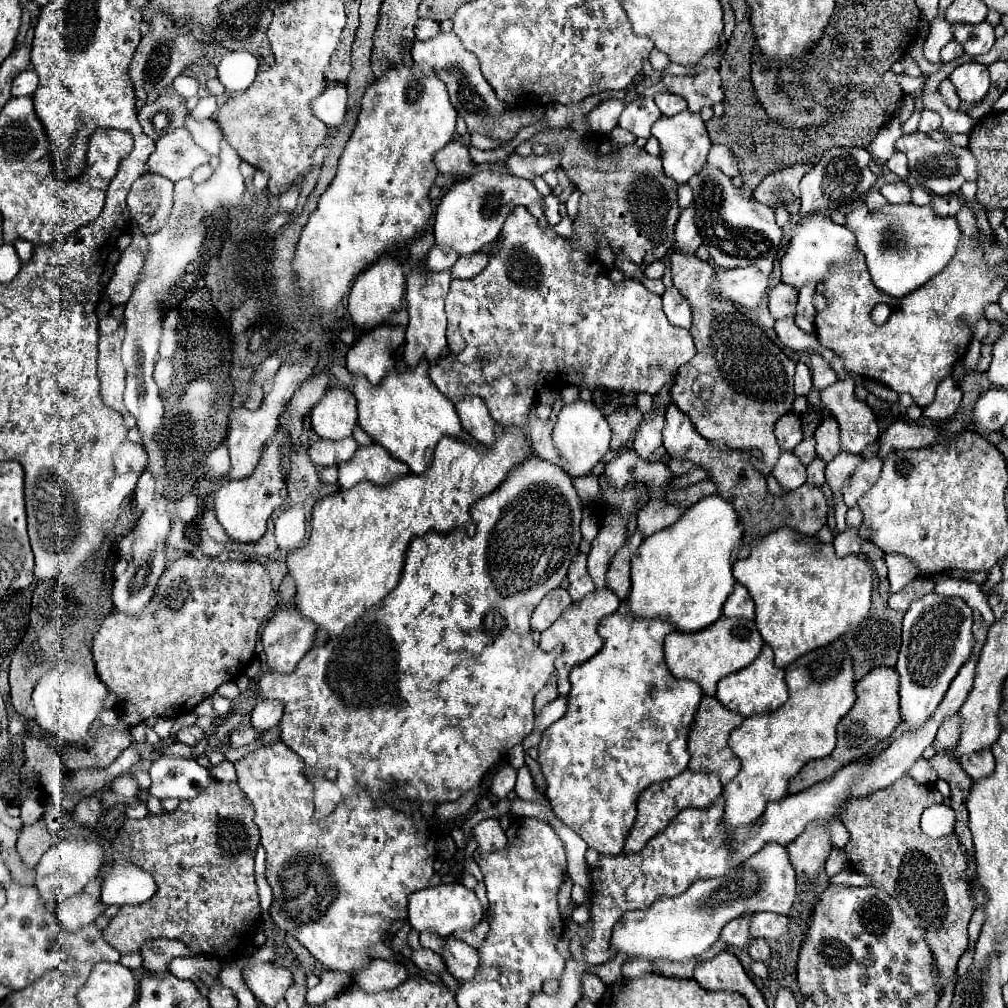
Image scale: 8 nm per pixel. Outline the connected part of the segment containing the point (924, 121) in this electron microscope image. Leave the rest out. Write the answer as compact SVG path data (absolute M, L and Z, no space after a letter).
M923 112L921 122L919 122L919 132L931 132L941 128L941 116L937 112Z

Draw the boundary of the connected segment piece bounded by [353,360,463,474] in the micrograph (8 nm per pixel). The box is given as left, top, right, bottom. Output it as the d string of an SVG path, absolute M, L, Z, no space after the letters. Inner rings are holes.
M421 360L413 370L391 370L377 386L363 380L363 376L353 376L353 396L357 400L359 426L377 444L387 448L391 456L405 462L413 474L419 474L431 462L437 440L441 440L445 434L459 436L463 430L453 402L437 390L427 370L429 362Z

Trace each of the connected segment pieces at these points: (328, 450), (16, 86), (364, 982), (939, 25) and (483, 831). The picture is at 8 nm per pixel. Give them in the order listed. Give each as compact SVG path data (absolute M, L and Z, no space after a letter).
M349 436L339 442L317 440L309 446L309 460L315 466L339 466L341 462L349 460L357 450L357 442Z
M25 70L13 80L13 96L33 96L35 86L39 84L35 70Z
M373 960L363 972L355 976L355 984L365 992L379 992L397 988L409 978L411 970L395 960Z
M936 16L930 23L930 32L925 40L925 58L931 64L941 64L939 52L951 38L953 38L953 32L949 23L943 16Z
M497 818L481 820L473 828L473 836L475 836L477 844L479 844L479 852L495 852L495 850L501 850L507 844L505 832L503 832Z

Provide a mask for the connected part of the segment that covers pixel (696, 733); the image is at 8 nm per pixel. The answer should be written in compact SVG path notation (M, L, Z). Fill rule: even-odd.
M703 696L701 704L699 704L699 712L695 714L695 726L689 732L689 768L691 770L705 770L705 772L713 772L721 778L721 784L725 786L727 782L731 782L739 768L741 768L741 760L735 756L735 752L729 748L729 734L743 722L743 716L727 710L725 706L719 704L717 698L711 696Z

